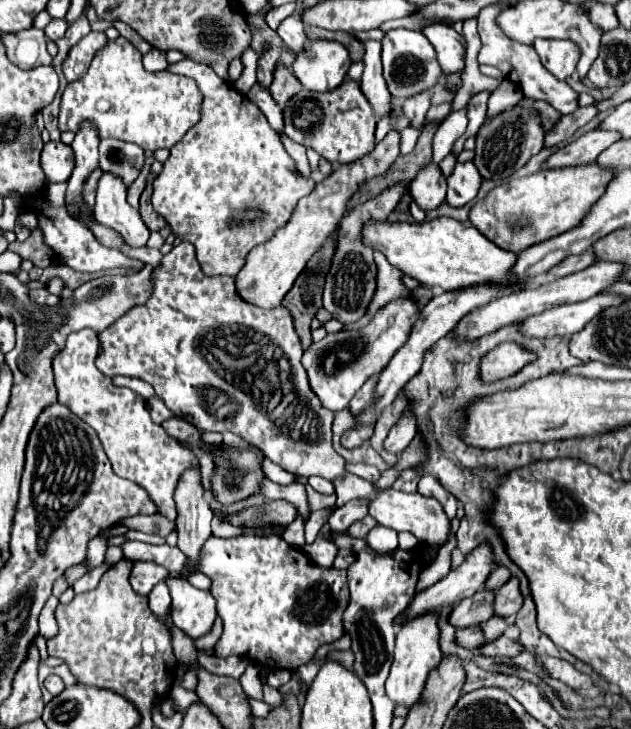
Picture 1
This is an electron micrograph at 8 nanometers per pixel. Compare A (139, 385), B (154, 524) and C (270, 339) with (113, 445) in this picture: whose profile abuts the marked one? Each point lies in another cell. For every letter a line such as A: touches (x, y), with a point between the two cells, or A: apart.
A: touches (129, 389)
B: touches (165, 517)
C: touches (99, 370)

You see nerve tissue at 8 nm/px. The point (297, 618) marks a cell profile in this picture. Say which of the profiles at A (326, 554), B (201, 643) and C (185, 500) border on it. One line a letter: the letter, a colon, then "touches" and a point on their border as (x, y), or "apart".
A: touches (313, 561)
B: touches (221, 632)
C: touches (199, 552)

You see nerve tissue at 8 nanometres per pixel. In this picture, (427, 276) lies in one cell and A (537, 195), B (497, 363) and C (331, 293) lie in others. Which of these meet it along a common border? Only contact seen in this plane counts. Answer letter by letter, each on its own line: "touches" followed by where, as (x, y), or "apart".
A: touches (489, 239)
B: apart
C: touches (360, 231)

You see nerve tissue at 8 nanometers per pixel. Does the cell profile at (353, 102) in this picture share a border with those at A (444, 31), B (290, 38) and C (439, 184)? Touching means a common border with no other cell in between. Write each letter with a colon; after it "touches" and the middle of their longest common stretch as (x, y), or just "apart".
A: apart
B: apart
C: apart

